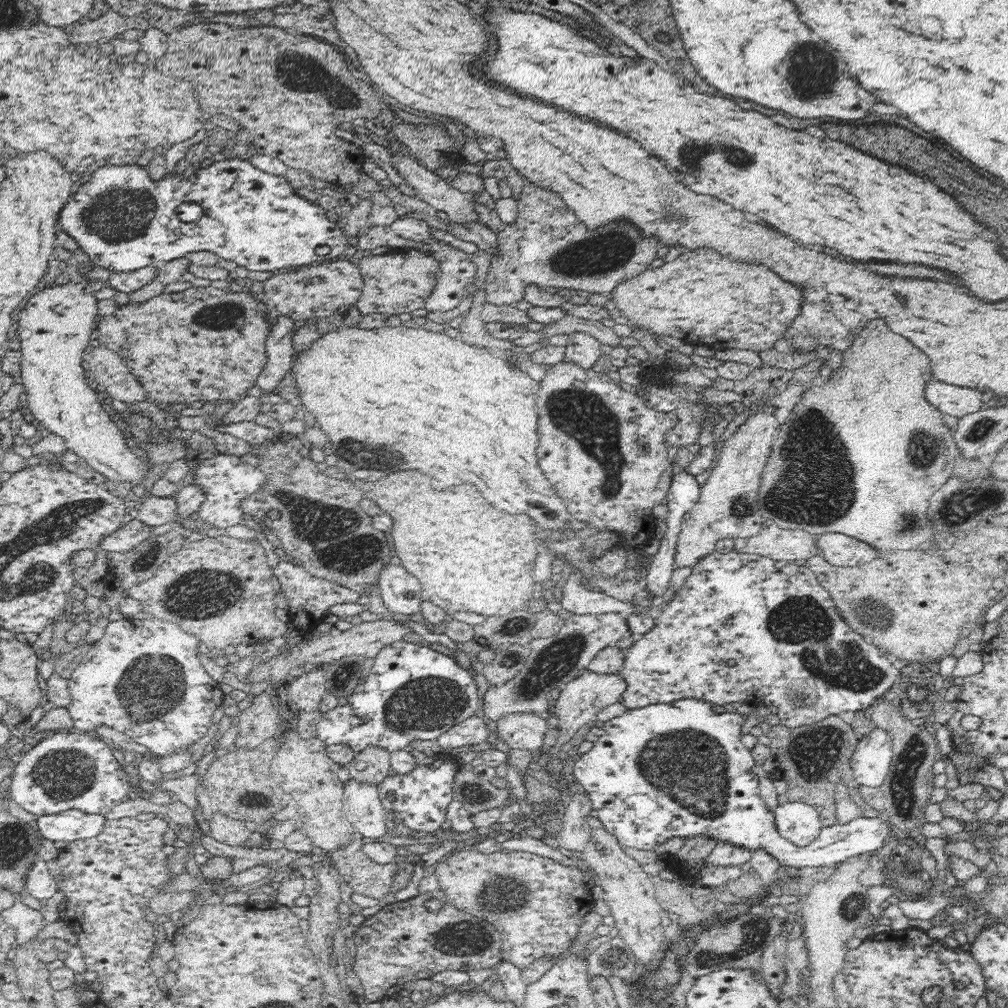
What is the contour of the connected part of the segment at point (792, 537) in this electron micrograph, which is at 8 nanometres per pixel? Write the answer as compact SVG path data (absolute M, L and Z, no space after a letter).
M775 523L760 530L748 540L746 547L738 550L744 553L767 556L772 560L800 561L818 554L816 537L802 530L782 530Z

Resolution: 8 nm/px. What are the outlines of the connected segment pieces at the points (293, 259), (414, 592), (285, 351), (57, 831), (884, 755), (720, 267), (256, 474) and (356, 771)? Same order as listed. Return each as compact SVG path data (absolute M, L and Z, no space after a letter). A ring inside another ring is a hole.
M235 157L223 161L214 161L209 167L199 168L193 175L190 175L188 179L176 175L175 172L173 173L173 175L167 173L162 179L152 181L144 167L140 167L137 164L130 164L130 166L128 166L128 164L126 164L126 166L104 166L104 168L100 168L100 170L94 174L94 182L92 182L92 184L82 184L82 188L79 188L77 193L71 196L70 200L66 202L67 204L64 206L61 214L58 215L57 226L59 230L68 233L72 238L76 239L78 246L88 254L92 264L113 270L114 273L138 270L144 266L154 265L155 262L158 261L168 262L170 259L180 258L180 255L199 250L209 250L214 254L219 254L222 258L232 259L232 262L242 263L244 268L252 272L254 272L254 270L256 270L256 272L281 272L282 270L285 271L302 266L323 264L326 261L331 262L332 260L336 260L344 252L347 242L344 231L338 227L336 221L332 220L330 217L326 217L326 210L320 207L320 205L315 204L314 201L312 202L310 193L302 193L295 190L284 176L276 176L268 174L263 170L258 170L251 162L247 161L247 157ZM184 202L196 202L200 204L203 215L194 222L182 222L180 218L178 218L177 208ZM317 246L328 246L328 248L330 248L327 258L316 254Z
M388 562L379 574L378 586L383 603L392 614L418 614L421 612L421 584L402 565Z
M283 314L278 316L277 323L272 326L265 342L267 363L256 379L257 386L264 394L272 394L280 379L286 377L292 366L292 357L295 353L292 346L293 334L296 330L296 320Z
M78 809L47 814L36 819L39 834L52 842L72 842L94 838L104 830L106 819L101 814L88 814Z
M883 729L873 730L857 741L856 750L850 758L849 781L860 785L880 787L888 774L892 757L892 739Z
M694 250L684 252L674 262L662 264L654 270L646 270L638 276L621 282L611 294L621 316L637 326L642 326L655 334L673 336L688 345L709 345L717 350L740 348L760 352L773 348L775 342L785 336L785 332L796 316L800 314L803 296L801 288L796 288L764 266L750 266L722 258L715 250Z
M220 454L208 460L202 460L194 470L193 484L201 486L202 492L207 496L206 503L200 505L198 513L204 522L214 524L216 528L228 528L240 522L241 503L250 494L258 492L258 488L264 484L265 475L255 467L247 464L238 456Z
M368 746L358 751L347 765L351 779L360 784L378 785L390 774L390 751L379 746Z

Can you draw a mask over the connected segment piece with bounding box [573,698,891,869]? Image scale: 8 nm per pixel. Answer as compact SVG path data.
M683 698L679 701L674 701L668 704L650 704L636 709L627 709L624 714L612 718L603 724L603 734L597 741L593 742L593 748L587 753L580 756L574 762L573 773L576 780L583 786L586 795L591 801L593 814L602 822L604 828L618 839L620 846L629 846L638 850L653 850L654 846L664 844L670 838L692 838L694 836L709 836L716 842L729 842L734 846L741 846L746 850L758 850L763 848L768 854L771 854L779 862L779 866L794 866L801 869L804 866L835 866L852 857L865 856L869 853L877 853L880 848L891 838L891 833L888 830L889 823L882 821L879 817L860 817L846 822L846 824L834 824L823 827L821 834L815 841L812 841L808 846L796 846L787 841L776 829L775 816L772 811L766 807L766 803L761 797L760 789L758 788L758 778L756 778L755 760L752 751L746 748L742 743L742 724L744 724L744 716L739 713L716 713L712 703L696 700L695 698Z

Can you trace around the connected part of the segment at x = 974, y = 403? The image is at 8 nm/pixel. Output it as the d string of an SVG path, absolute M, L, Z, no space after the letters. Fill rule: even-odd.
M932 382L926 386L926 400L934 406L934 409L939 409L940 413L960 419L967 414L980 411L982 392L970 388L966 390L960 386L948 386L942 382Z

